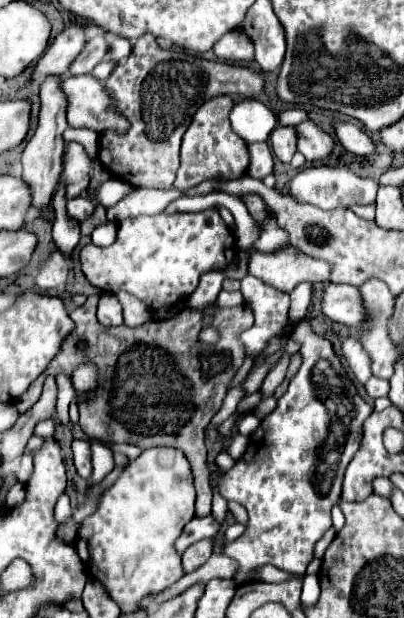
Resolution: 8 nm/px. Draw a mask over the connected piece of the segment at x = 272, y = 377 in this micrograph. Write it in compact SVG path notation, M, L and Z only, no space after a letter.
M284 355L282 357L282 361L266 375L266 379L264 379L264 383L262 383L262 387L260 387L260 395L262 395L262 399L266 399L266 397L272 397L274 395L274 391L276 391L276 387L284 381L284 375L286 375L286 367L288 367L288 355Z

